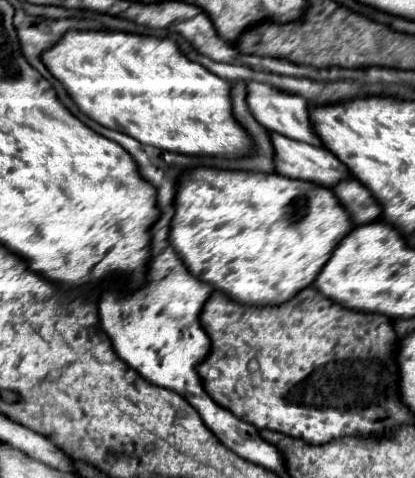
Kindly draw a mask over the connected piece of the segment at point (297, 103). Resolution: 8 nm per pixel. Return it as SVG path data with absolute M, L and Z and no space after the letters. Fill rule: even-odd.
M246 83L248 87L248 107L252 111L252 115L270 131L274 133L280 133L288 139L294 139L294 141L302 141L302 143L308 143L308 145L316 145L316 147L324 147L316 129L312 127L312 119L310 119L310 113L308 113L308 103L298 97L298 95L284 95L282 91L276 91L274 87L268 87L266 83Z

